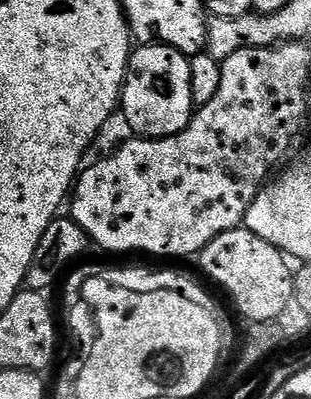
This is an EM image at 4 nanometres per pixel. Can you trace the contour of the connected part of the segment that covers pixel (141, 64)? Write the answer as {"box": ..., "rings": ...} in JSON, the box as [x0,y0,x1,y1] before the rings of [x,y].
{"box":[121,44,192,138],"rings":[[[162,44],[140,45],[127,62],[127,79],[123,81],[121,115],[130,133],[141,138],[168,138],[191,123],[192,113],[188,55]]]}

